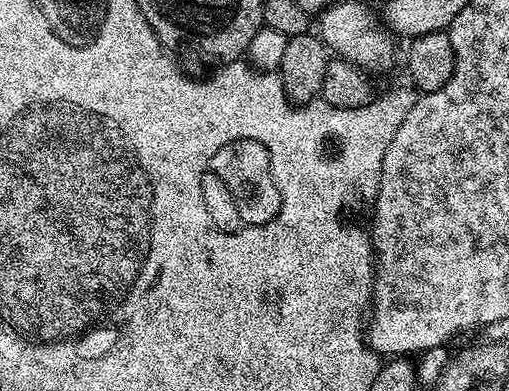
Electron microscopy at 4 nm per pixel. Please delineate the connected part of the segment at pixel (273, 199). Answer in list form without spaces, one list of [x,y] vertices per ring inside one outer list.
[[[251,139],[241,140],[235,147],[222,147],[210,159],[209,170],[218,174],[219,181],[226,186],[235,205],[242,207],[243,224],[259,227],[261,223],[272,221],[278,216],[282,207],[282,193],[276,182],[275,172],[274,175],[270,172],[270,166],[272,160],[264,145]]]

